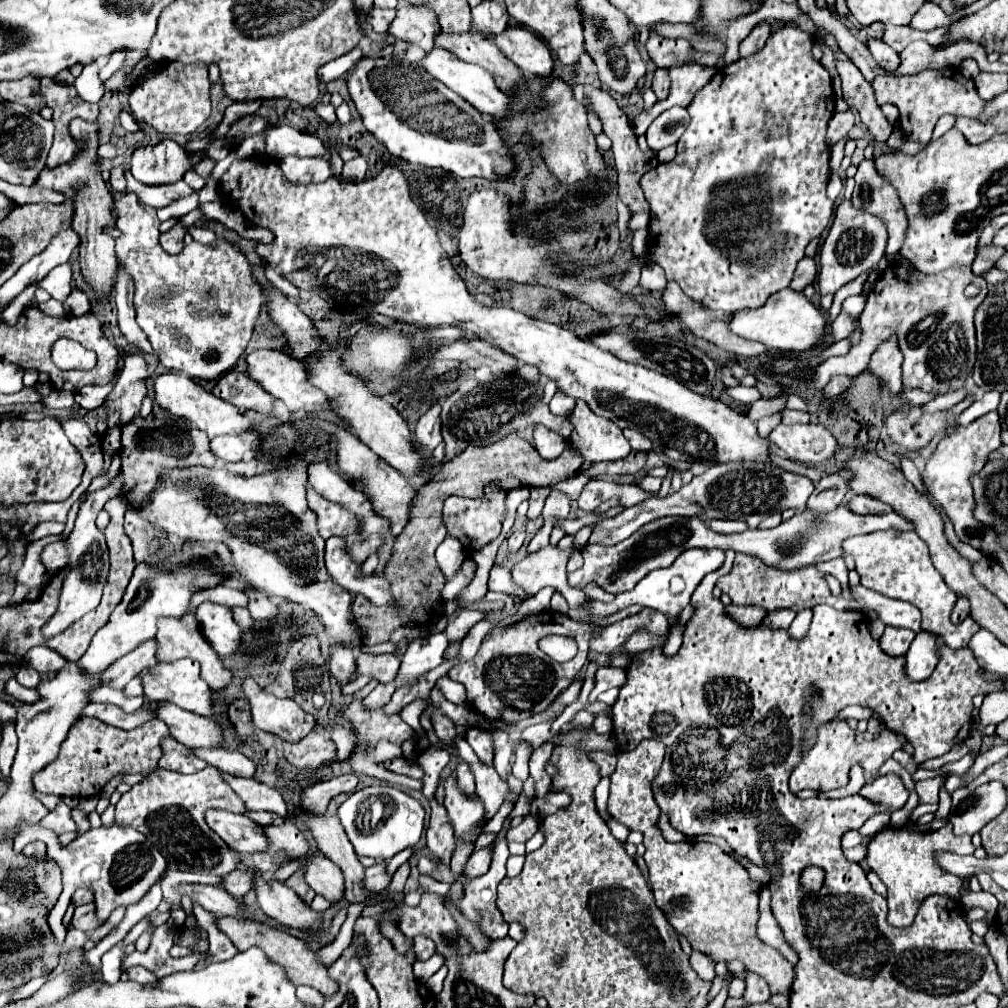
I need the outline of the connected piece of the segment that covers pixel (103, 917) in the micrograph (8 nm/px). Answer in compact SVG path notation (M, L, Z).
M25 825L19 831L13 849L23 851L27 843L37 839L41 839L47 845L49 857L55 859L57 865L63 869L63 891L59 899L71 899L71 893L75 893L81 887L89 887L95 895L99 923L105 923L117 907L129 907L133 903L139 903L167 869L167 861L155 847L147 843L145 835L141 835L135 829L123 829L119 825L89 829L79 839L71 841L69 847L59 847L57 835L49 829L43 829L39 825Z

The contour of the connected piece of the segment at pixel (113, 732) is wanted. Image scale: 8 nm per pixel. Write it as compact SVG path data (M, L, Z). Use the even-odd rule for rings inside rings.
M81 717L69 729L69 737L63 741L59 757L43 769L43 773L35 775L33 783L39 793L57 795L57 797L93 797L99 795L101 787L113 779L117 773L145 773L151 771L159 757L161 745L159 741L169 735L167 725L163 721L151 719L133 731L125 731L119 727L111 727L93 717Z

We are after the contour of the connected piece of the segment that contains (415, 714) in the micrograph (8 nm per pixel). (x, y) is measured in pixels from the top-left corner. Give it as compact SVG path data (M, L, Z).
M413 701L413 703L409 703L407 707L401 709L401 719L403 719L409 727L413 727L413 731L417 731L419 739L425 739L425 729L423 729L421 723L419 723L419 717L421 717L421 713L423 713L425 709L427 709L427 701Z

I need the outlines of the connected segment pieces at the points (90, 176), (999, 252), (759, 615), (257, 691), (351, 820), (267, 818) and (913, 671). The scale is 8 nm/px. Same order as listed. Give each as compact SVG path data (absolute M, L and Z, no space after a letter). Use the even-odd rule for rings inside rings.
M73 119L69 123L71 135L73 137L87 137L87 149L79 151L77 157L71 163L59 165L55 169L43 169L43 173L39 173L39 177L35 179L37 187L45 187L45 189L55 189L67 197L75 199L75 217L73 217L73 229L79 235L79 265L81 265L81 273L87 281L87 285L93 289L93 293L99 297L97 303L105 303L105 295L109 295L113 291L115 285L115 277L117 277L117 257L115 257L115 241L111 235L107 235L105 229L115 229L115 199L109 191L109 187L105 185L105 181L101 179L101 171L95 167L95 159L97 159L97 133L99 133L99 125L97 123L87 123L83 119Z
M991 245L991 247L979 249L979 253L977 253L971 269L975 269L975 275L981 275L981 277L983 277L987 271L995 269L997 261L999 261L1003 255L1005 255L1005 249L1001 249L1001 247L993 247L993 245Z
M727 605L727 613L741 625L745 627L755 627L757 623L763 621L763 617L767 615L767 611L763 607L757 605Z
M251 675L243 679L241 689L251 707L251 719L259 729L275 733L283 737L283 741L295 743L315 727L313 715L305 713L299 703L293 699L279 699L261 689Z
M371 785L371 787L365 787L365 789L359 789L359 791L351 793L349 799L339 805L337 815L341 819L341 825L345 827L345 833L347 833L349 841L353 843L355 853L359 857L373 857L373 859L391 859L395 853L399 853L399 851L403 851L407 847L413 847L421 839L423 819L425 819L425 811L419 805L419 801L415 801L407 793L403 793L403 791L395 789L395 787L389 787L389 785ZM373 795L381 795L385 811L393 811L393 813L385 819L385 823L377 831L373 831L369 835L363 835L363 833L359 833L359 829L355 825L355 819L357 819L357 813L359 813L359 805L365 799L373 797Z
M249 811L247 815L249 815L249 819L253 819L253 821L255 821L255 823L259 823L259 825L281 823L281 821L283 821L279 815L275 815L275 813L267 813L267 811L263 811L263 813L255 813L255 811Z
M919 633L905 653L905 675L911 681L929 679L929 675L933 673L937 665L935 639L937 637L933 633Z

